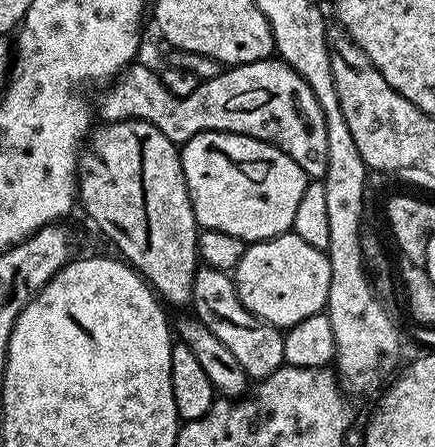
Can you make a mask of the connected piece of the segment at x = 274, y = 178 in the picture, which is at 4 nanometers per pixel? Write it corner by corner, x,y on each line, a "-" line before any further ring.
208,131
189,138
182,146
181,156
196,226
240,237
244,243
280,237
294,226
297,203
301,203
301,195
305,195
309,178
306,171
293,158
282,153
276,145
240,133

